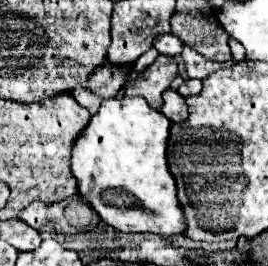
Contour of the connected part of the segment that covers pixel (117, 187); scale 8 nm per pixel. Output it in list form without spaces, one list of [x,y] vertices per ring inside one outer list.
[[[118,94],[100,106],[72,150],[70,168],[78,182],[78,194],[98,212],[100,220],[114,230],[180,236],[184,232],[184,216],[166,162],[172,122],[150,108],[140,96],[128,98]]]

